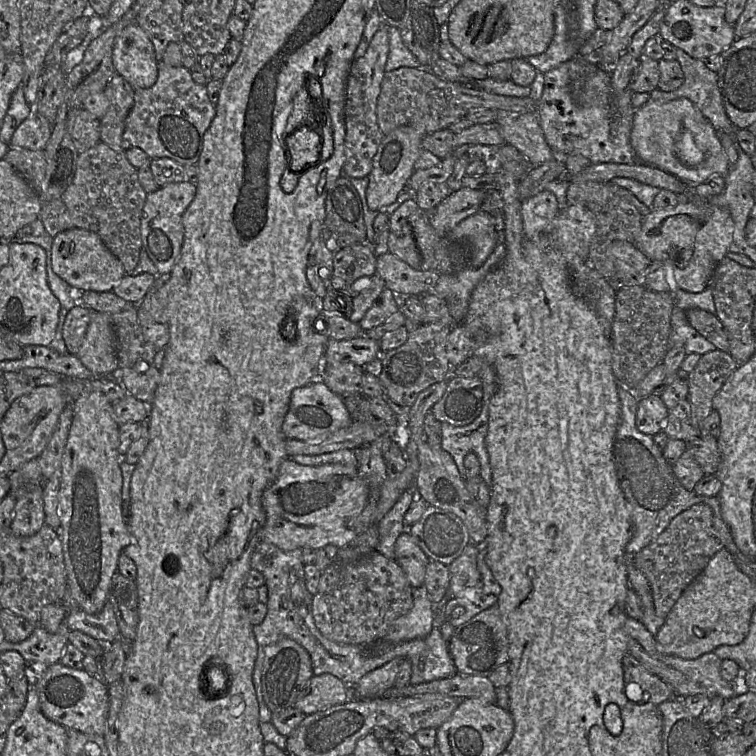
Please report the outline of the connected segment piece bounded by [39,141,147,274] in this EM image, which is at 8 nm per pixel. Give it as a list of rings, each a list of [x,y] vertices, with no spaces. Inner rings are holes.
[[[99,141],[78,155],[74,178],[57,199],[42,203],[39,219],[52,237],[71,228],[90,230],[99,235],[109,251],[130,274],[139,262],[142,239],[140,220],[147,193],[138,179],[138,169],[127,160],[124,148],[113,149]]]

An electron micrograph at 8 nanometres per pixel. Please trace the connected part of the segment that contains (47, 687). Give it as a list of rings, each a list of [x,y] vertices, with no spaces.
[[[57,662],[46,669],[38,669],[35,686],[46,717],[66,728],[104,736],[110,698],[108,685],[101,679],[86,670],[77,670]]]

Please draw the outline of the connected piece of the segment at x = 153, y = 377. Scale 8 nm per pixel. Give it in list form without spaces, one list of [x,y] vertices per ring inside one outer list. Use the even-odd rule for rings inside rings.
[[[137,362],[133,367],[116,369],[113,376],[120,381],[128,394],[151,404],[160,381],[160,371],[154,365]]]

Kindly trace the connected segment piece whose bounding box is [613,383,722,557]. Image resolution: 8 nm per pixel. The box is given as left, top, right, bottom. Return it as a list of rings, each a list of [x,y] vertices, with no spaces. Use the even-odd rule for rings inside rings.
[[[619,383],[621,419],[614,439],[613,456],[616,474],[624,496],[630,504],[633,535],[626,545],[627,556],[634,556],[652,543],[681,512],[697,503],[704,503],[713,510],[714,517],[722,517],[718,496],[708,497],[686,490],[676,478],[673,467],[663,456],[653,436],[641,432],[636,426],[640,398],[628,387]]]

